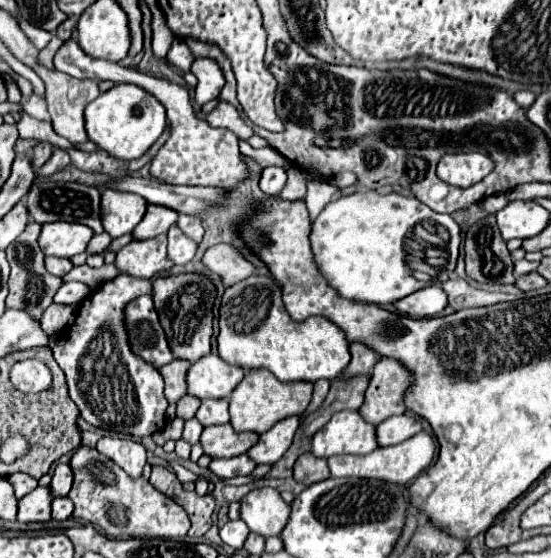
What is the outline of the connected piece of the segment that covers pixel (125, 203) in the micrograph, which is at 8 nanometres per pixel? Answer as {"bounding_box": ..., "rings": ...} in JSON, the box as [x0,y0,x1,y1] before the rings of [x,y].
{"bounding_box":[100,190,148,238],"rings":[[[104,190],[102,192],[102,202],[100,202],[100,216],[102,216],[102,226],[104,230],[112,236],[118,238],[120,232],[130,234],[134,226],[142,220],[146,212],[148,202],[130,192],[118,192],[118,190]]]}

